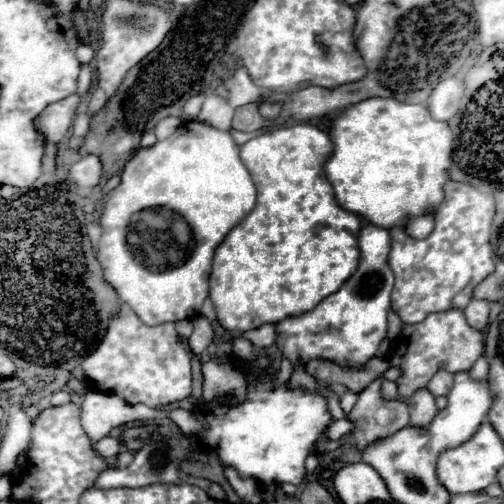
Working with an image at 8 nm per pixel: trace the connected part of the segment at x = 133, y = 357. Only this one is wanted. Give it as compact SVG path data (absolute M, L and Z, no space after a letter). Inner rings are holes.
M124 304L120 314L110 320L106 338L98 350L82 362L82 368L98 390L124 394L122 398L128 404L142 402L154 410L160 410L172 400L182 400L192 392L190 360L192 354L188 352L186 344L180 342L174 324L146 326L132 312L132 308Z

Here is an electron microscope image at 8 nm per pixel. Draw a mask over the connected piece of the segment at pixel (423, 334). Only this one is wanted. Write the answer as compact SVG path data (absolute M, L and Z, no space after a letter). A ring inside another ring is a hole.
M458 308L436 312L418 324L406 324L390 356L390 366L398 366L402 370L396 380L400 392L398 398L408 400L418 388L426 386L438 370L448 370L452 374L470 370L480 354L484 354L484 334L468 326L462 310Z

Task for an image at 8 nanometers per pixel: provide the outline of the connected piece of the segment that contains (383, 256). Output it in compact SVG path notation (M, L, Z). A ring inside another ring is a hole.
M366 224L358 234L358 250L358 270L336 294L324 298L314 310L276 324L276 344L292 366L318 358L336 362L342 368L362 368L370 358L374 358L380 342L386 338L386 316L390 312L390 292L394 286L394 274L386 262L390 252L390 232Z

